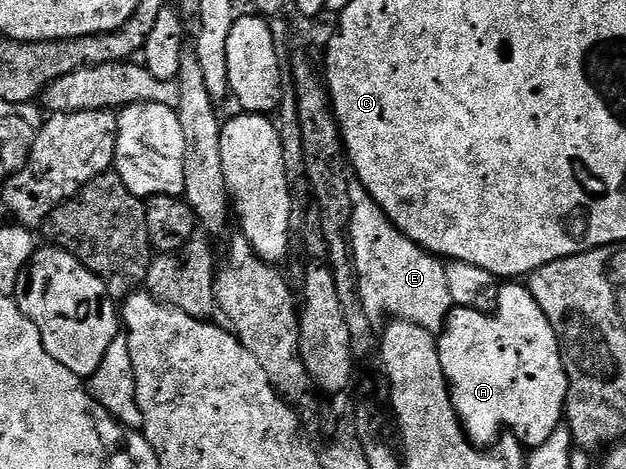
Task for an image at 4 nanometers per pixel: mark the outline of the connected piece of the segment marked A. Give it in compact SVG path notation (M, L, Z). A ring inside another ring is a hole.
M524 284L501 285L498 290L499 294L500 299L496 302L496 314L483 314L484 310L480 308L453 309L438 338L440 363L442 364L444 378L448 381L448 392L452 395L452 409L456 411L456 416L460 419L460 425L464 427L464 433L480 448L491 447L501 437L499 434L503 426L509 426L517 434L513 434L517 439L538 438L536 440L545 440L562 426L562 419L565 417L568 404L568 377L564 371L564 356L560 353L560 341L556 339L556 330L550 324L550 320L546 320L542 308L538 308L538 300L534 300L534 296L528 290L527 285Z

